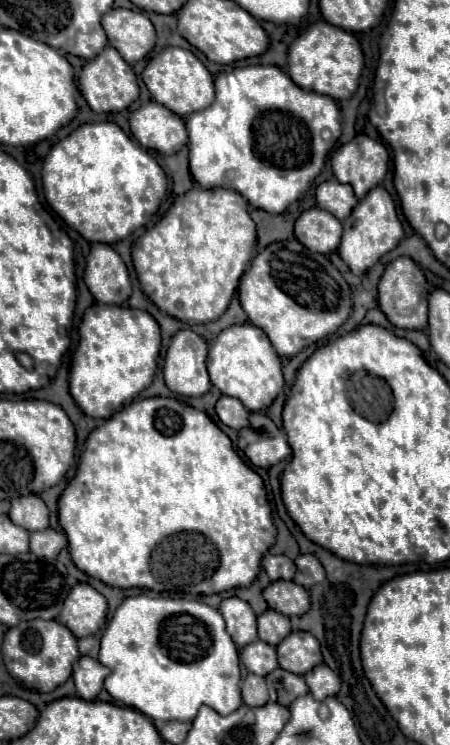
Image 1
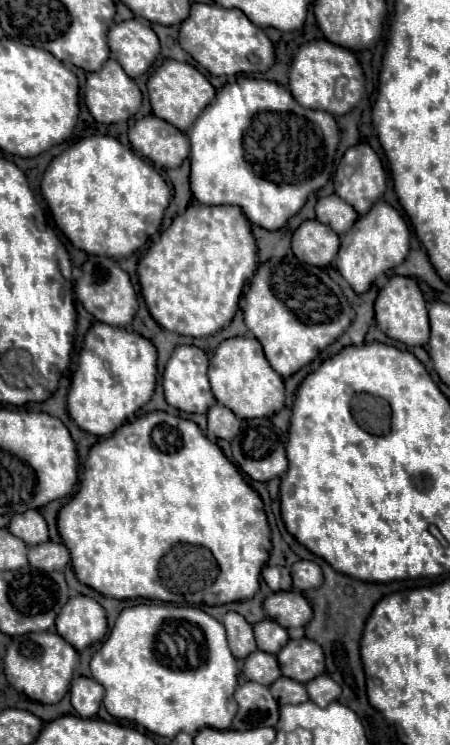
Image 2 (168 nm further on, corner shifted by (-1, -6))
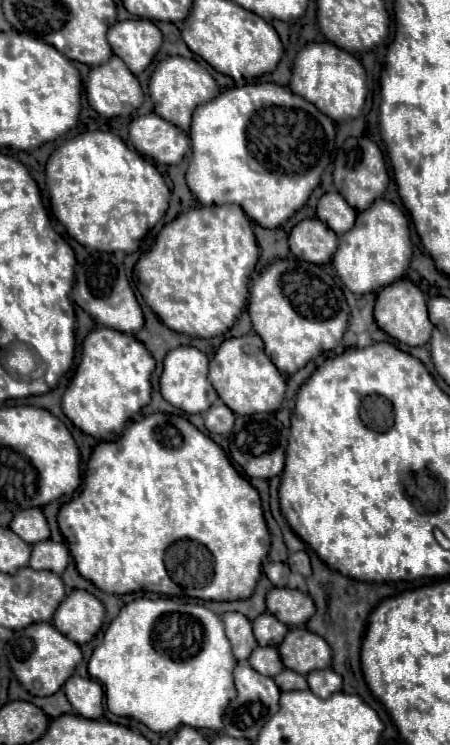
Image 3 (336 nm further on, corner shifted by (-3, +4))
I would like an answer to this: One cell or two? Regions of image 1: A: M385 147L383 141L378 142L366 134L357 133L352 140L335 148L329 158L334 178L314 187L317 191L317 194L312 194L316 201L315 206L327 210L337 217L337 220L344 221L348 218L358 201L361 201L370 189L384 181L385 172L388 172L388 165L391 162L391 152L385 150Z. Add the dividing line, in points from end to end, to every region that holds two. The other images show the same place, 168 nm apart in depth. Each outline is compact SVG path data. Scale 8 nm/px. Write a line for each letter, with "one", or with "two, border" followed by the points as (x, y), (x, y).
A: two, border (333, 178), (340, 183), (347, 184), (358, 200)

